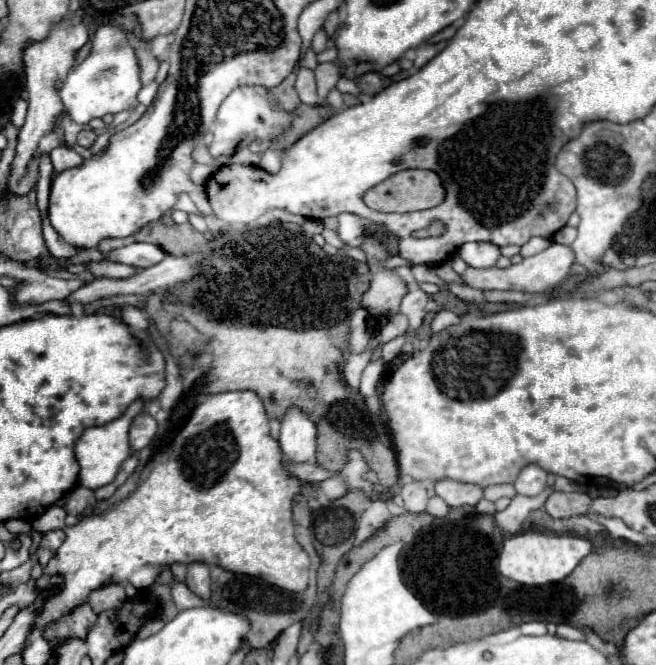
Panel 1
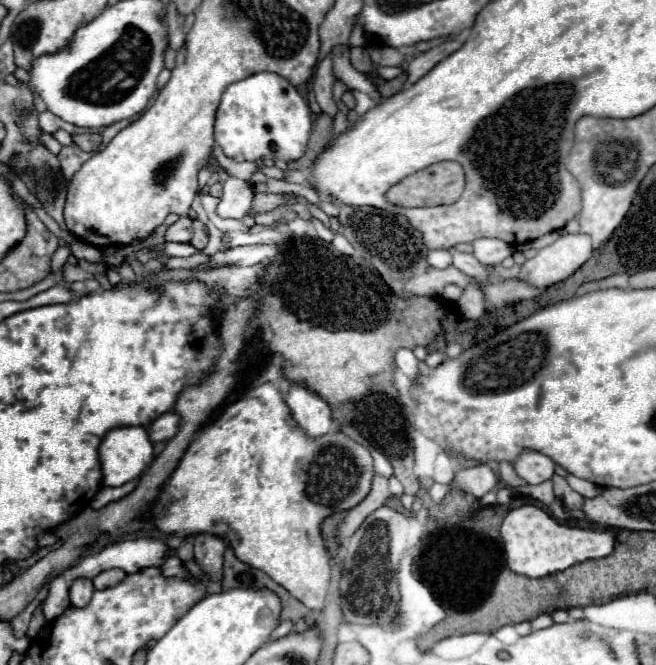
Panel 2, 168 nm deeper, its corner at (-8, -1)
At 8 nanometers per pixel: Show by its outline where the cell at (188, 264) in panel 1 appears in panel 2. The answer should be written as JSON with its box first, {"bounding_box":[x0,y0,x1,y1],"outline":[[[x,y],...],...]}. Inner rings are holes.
{"bounding_box":[198,245,278,269],"outline":[[[244,245],[244,247],[234,247],[234,249],[226,249],[226,251],[220,251],[220,253],[212,255],[210,261],[206,265],[200,265],[198,269],[210,269],[210,267],[222,267],[222,265],[248,267],[248,265],[256,265],[256,263],[272,259],[276,253],[278,253],[276,245]]]}

